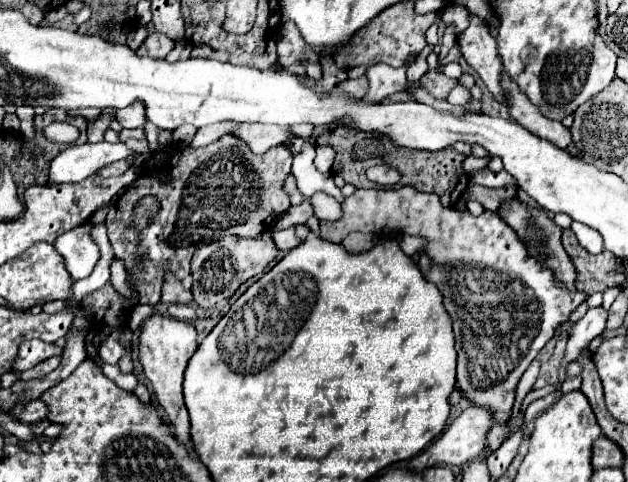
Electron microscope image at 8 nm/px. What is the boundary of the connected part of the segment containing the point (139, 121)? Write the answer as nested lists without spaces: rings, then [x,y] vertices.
[[[133,103],[133,105],[125,107],[125,109],[115,111],[115,119],[119,121],[119,125],[123,129],[137,129],[147,121],[145,119],[145,109],[143,109],[141,103]]]

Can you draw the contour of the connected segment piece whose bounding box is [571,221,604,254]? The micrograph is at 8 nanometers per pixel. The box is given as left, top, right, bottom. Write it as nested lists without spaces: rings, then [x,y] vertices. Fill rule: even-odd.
[[[573,221],[571,229],[580,245],[591,254],[599,254],[604,250],[603,243],[601,243],[601,235],[594,229],[577,221]]]

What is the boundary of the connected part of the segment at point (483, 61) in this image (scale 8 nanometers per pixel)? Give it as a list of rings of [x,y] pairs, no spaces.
[[[471,15],[469,27],[459,35],[457,45],[461,47],[461,55],[465,57],[465,61],[483,79],[483,83],[487,85],[487,89],[491,91],[495,101],[507,105],[505,89],[501,87],[503,65],[501,65],[501,61],[497,57],[495,39],[491,37],[487,25],[479,17]]]

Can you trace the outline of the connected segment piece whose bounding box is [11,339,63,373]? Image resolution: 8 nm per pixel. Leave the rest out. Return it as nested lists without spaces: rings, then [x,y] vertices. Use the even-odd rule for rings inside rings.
[[[31,339],[31,341],[25,341],[21,343],[21,349],[13,361],[13,367],[11,371],[13,373],[21,373],[21,371],[27,371],[31,367],[35,367],[37,363],[49,359],[49,357],[55,357],[55,355],[61,355],[63,349],[53,345],[53,343],[45,343],[41,339]]]

